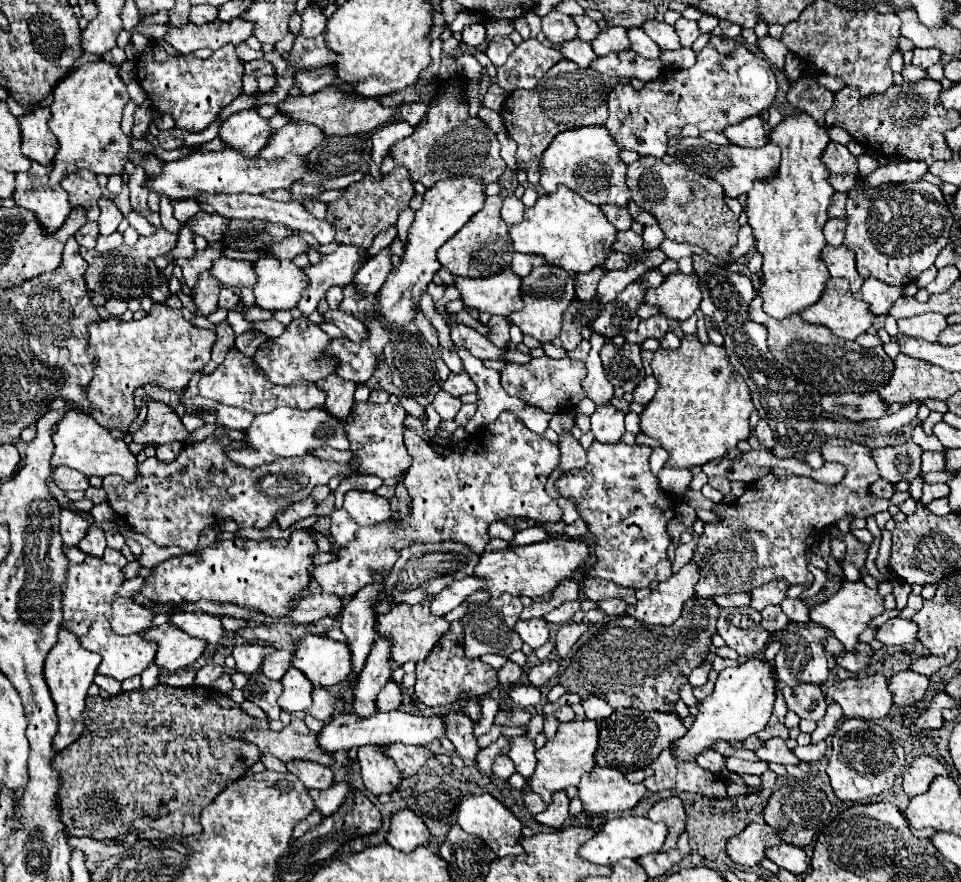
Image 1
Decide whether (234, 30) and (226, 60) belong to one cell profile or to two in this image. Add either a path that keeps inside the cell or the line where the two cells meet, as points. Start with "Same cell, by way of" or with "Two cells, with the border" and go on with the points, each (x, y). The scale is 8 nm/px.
Two cells, with the border (214, 51), (219, 50), (220, 48), (222, 48), (222, 46), (225, 46), (226, 44), (233, 44), (235, 46)

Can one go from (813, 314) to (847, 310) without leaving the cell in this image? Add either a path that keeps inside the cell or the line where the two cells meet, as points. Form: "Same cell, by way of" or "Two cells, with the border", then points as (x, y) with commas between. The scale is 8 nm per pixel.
Same cell, by way of (830, 313)

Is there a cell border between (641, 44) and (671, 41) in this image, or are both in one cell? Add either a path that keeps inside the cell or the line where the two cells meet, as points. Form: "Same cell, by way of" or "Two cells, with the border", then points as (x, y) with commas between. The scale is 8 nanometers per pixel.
Two cells, with the border (642, 27), (643, 31), (652, 40), (654, 40), (654, 42), (658, 44), (658, 46), (662, 50)

